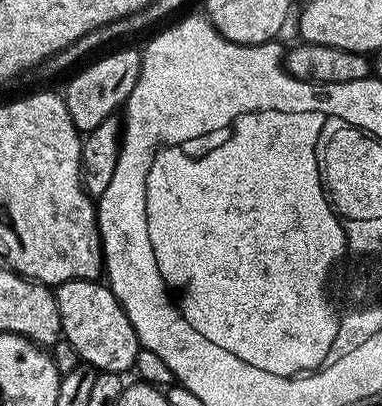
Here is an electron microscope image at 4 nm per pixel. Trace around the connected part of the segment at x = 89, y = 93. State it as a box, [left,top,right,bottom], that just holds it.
[65,48,142,134]

